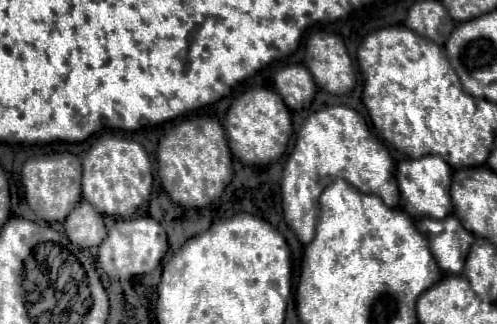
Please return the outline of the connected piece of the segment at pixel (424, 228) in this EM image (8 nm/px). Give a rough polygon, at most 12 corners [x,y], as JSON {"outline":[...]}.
{"outline":[[456,216],[418,220],[446,274],[460,274],[474,236]]}

